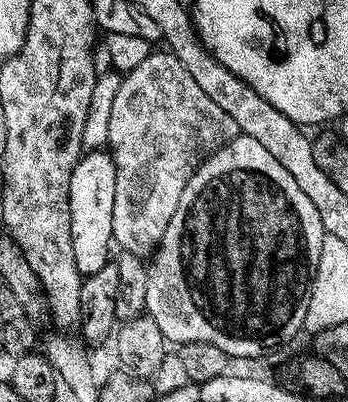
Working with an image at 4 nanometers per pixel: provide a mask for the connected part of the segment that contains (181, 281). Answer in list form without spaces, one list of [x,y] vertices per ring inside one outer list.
[[[241,135],[234,137],[224,147],[217,149],[211,157],[206,158],[192,175],[188,187],[184,187],[184,195],[180,195],[180,207],[176,207],[176,215],[172,215],[172,223],[168,223],[168,231],[164,231],[162,242],[158,245],[148,265],[146,313],[156,323],[156,327],[160,327],[160,331],[166,336],[167,342],[185,343],[188,341],[203,341],[204,343],[212,343],[216,347],[220,347],[220,351],[224,351],[232,359],[238,359],[238,357],[258,357],[265,349],[274,349],[277,345],[282,345],[285,341],[292,340],[297,333],[301,334],[303,332],[302,324],[304,323],[304,315],[308,311],[308,303],[306,301],[310,298],[310,284],[314,281],[314,272],[320,263],[320,251],[327,235],[325,227],[320,223],[320,211],[316,211],[316,203],[312,203],[312,199],[308,199],[308,195],[304,195],[300,183],[290,174],[288,167],[284,167],[284,163],[280,163],[280,159],[276,159],[276,155],[272,155],[272,151],[268,151],[268,147],[263,147],[261,143],[256,143],[256,139]]]

